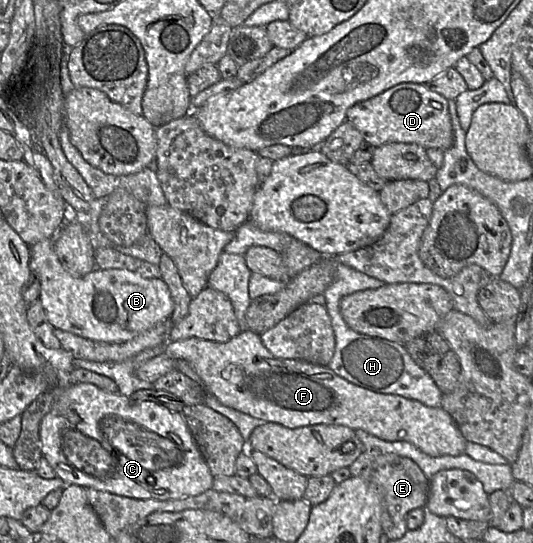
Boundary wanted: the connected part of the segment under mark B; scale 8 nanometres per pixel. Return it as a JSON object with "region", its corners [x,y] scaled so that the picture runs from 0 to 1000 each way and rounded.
{"region":[[[94,440],[58,451],[54,462],[54,492],[75,516],[73,552],[103,604],[174,628],[231,632],[325,575],[319,534],[302,512],[274,514],[235,495],[184,494],[156,510],[137,510],[116,492]]]}

